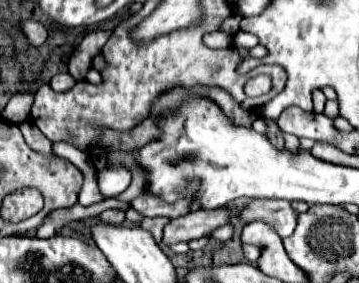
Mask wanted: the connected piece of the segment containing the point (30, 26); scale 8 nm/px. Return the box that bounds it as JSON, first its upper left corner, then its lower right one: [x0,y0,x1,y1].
[19,19,47,45]

